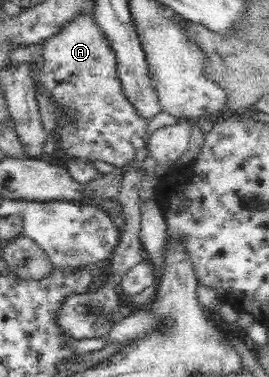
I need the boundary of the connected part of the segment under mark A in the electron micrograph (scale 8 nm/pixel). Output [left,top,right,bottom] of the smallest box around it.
[35,16,147,167]

